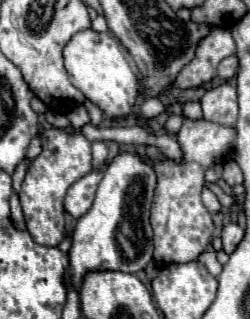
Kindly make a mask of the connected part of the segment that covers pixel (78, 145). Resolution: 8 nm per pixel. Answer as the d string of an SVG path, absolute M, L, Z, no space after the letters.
M75 106L69 113L77 115L75 134L70 135L66 130L58 128L44 128L40 132L42 138L42 152L30 162L26 178L20 190L20 206L24 210L26 226L32 238L42 246L58 246L64 240L64 194L72 182L84 178L88 170L92 170L92 156L90 156L90 142L81 134L82 126L88 124L88 112L84 106Z

